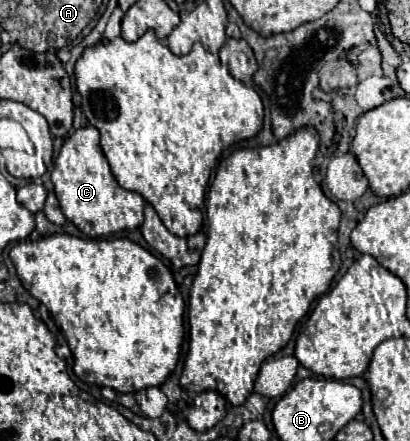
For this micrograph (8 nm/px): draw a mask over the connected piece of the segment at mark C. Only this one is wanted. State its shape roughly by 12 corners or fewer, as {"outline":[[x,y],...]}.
{"outline":[[94,126],[54,162],[64,216],[90,238],[134,230],[144,198],[116,182]]}

